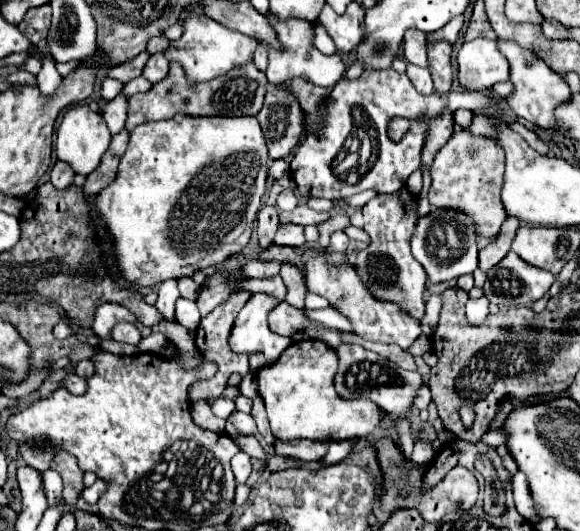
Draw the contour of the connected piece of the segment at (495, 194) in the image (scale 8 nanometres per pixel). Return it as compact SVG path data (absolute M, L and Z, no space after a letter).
M458 131L432 161L432 185L428 189L428 199L434 207L450 207L470 213L476 221L478 235L494 237L508 217L500 201L502 175L504 149L486 137L472 137L468 131Z

